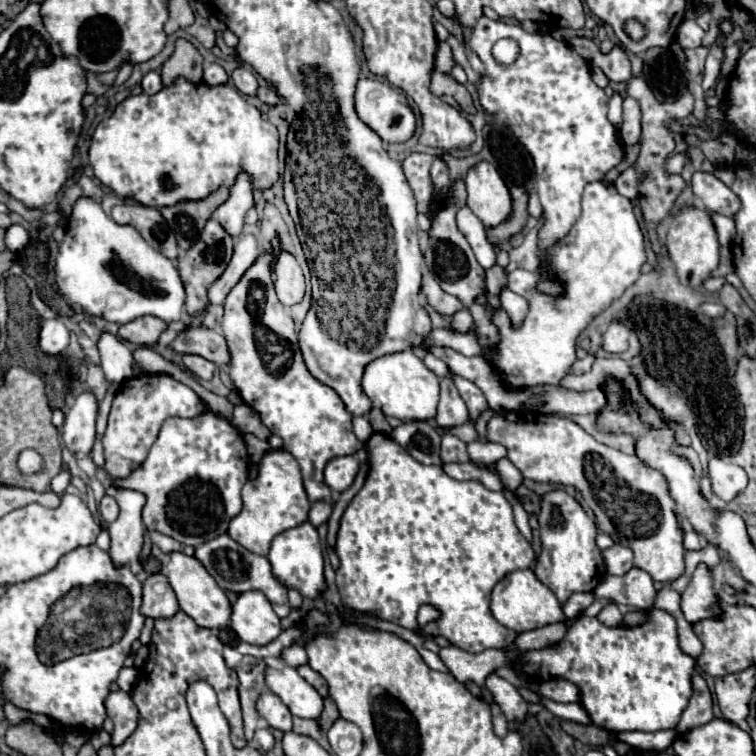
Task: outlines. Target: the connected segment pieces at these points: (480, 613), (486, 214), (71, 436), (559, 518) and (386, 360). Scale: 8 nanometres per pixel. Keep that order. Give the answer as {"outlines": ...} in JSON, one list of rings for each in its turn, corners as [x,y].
{"outlines":[[[[374,433],[366,449],[370,455],[366,483],[346,507],[336,539],[336,553],[340,557],[336,575],[343,603],[351,609],[362,609],[364,615],[370,613],[380,619],[390,619],[406,629],[416,629],[420,603],[430,603],[440,611],[440,617],[428,623],[424,633],[442,635],[468,653],[510,649],[518,633],[492,617],[490,593],[508,573],[532,567],[536,555],[532,545],[518,531],[512,505],[504,493],[488,491],[476,479],[456,481],[448,477],[440,465],[422,465],[382,433]]],[[[488,161],[476,163],[468,169],[464,181],[468,189],[468,207],[486,227],[496,227],[510,217],[512,197],[494,165]]],[[[84,391],[66,413],[62,425],[64,443],[72,453],[90,453],[96,439],[96,415],[98,403],[90,391]]],[[[552,491],[544,495],[538,521],[542,551],[534,567],[536,577],[554,591],[560,603],[564,603],[574,591],[594,591],[606,575],[606,565],[602,559],[602,551],[594,541],[598,535],[596,525],[580,507],[580,503],[566,491]]],[[[398,351],[370,361],[362,375],[364,393],[382,409],[384,415],[392,415],[402,421],[428,421],[436,413],[438,405],[438,377],[410,351]]]]}

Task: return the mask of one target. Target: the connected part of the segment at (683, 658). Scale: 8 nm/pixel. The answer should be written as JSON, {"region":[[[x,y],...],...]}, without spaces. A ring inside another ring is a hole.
{"region":[[[650,609],[646,613],[646,621],[636,627],[606,627],[596,617],[580,617],[560,643],[548,645],[546,649],[526,651],[519,656],[517,663],[521,665],[520,673],[528,683],[560,677],[574,683],[580,689],[580,703],[588,711],[592,723],[612,733],[674,729],[692,695],[692,675],[696,667],[696,659],[682,653],[678,647],[674,617],[660,609]]]}

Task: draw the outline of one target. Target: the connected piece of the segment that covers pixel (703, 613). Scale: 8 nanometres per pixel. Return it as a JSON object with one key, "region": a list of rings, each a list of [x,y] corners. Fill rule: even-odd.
{"region":[[[700,563],[682,593],[682,611],[688,623],[698,623],[702,619],[718,619],[720,609],[720,597],[714,591],[714,573],[708,565]]]}

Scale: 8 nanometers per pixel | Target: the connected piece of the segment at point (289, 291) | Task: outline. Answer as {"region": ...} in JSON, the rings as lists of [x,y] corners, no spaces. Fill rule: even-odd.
{"region":[[[280,251],[274,261],[274,273],[276,273],[276,295],[282,305],[294,305],[302,301],[304,297],[304,275],[288,251]]]}

